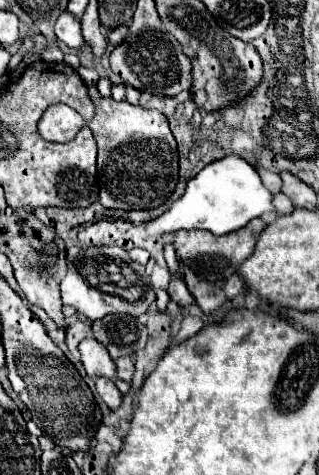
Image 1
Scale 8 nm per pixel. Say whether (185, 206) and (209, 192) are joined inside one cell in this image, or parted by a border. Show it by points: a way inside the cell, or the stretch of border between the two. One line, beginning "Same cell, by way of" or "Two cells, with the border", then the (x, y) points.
Same cell, by way of (197, 195)

